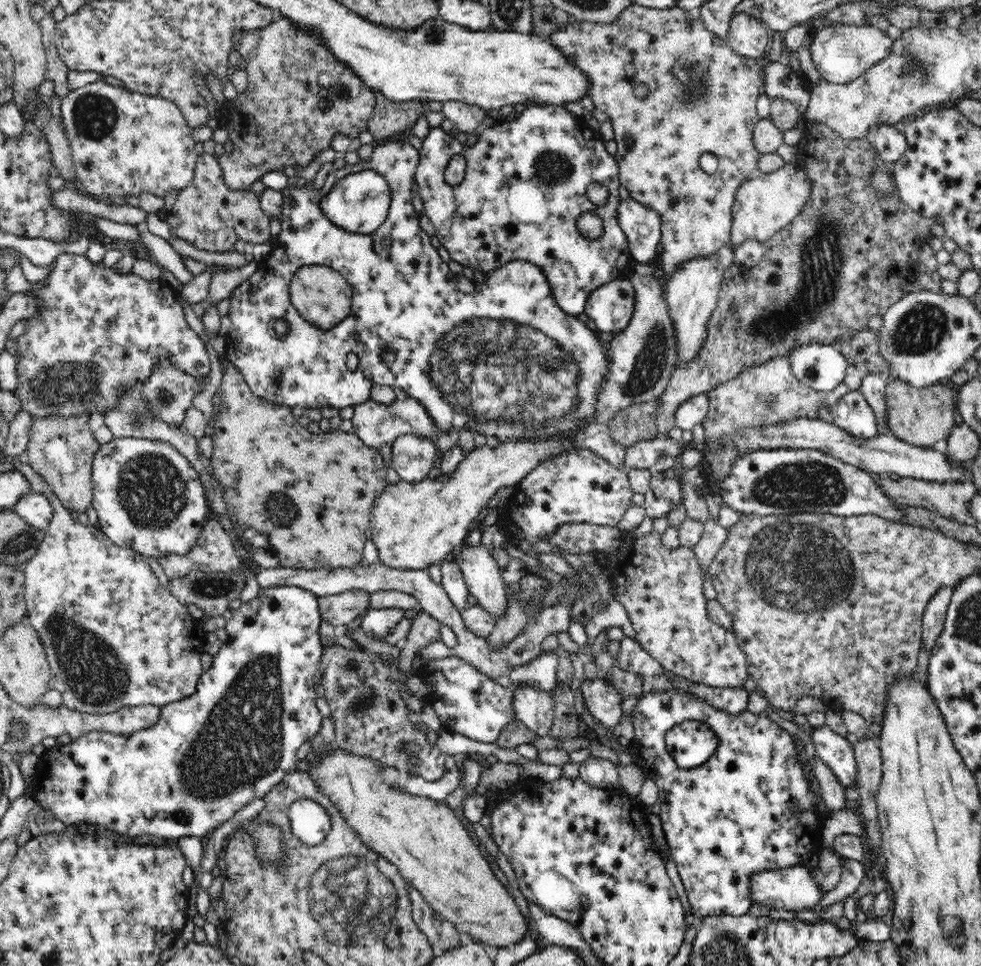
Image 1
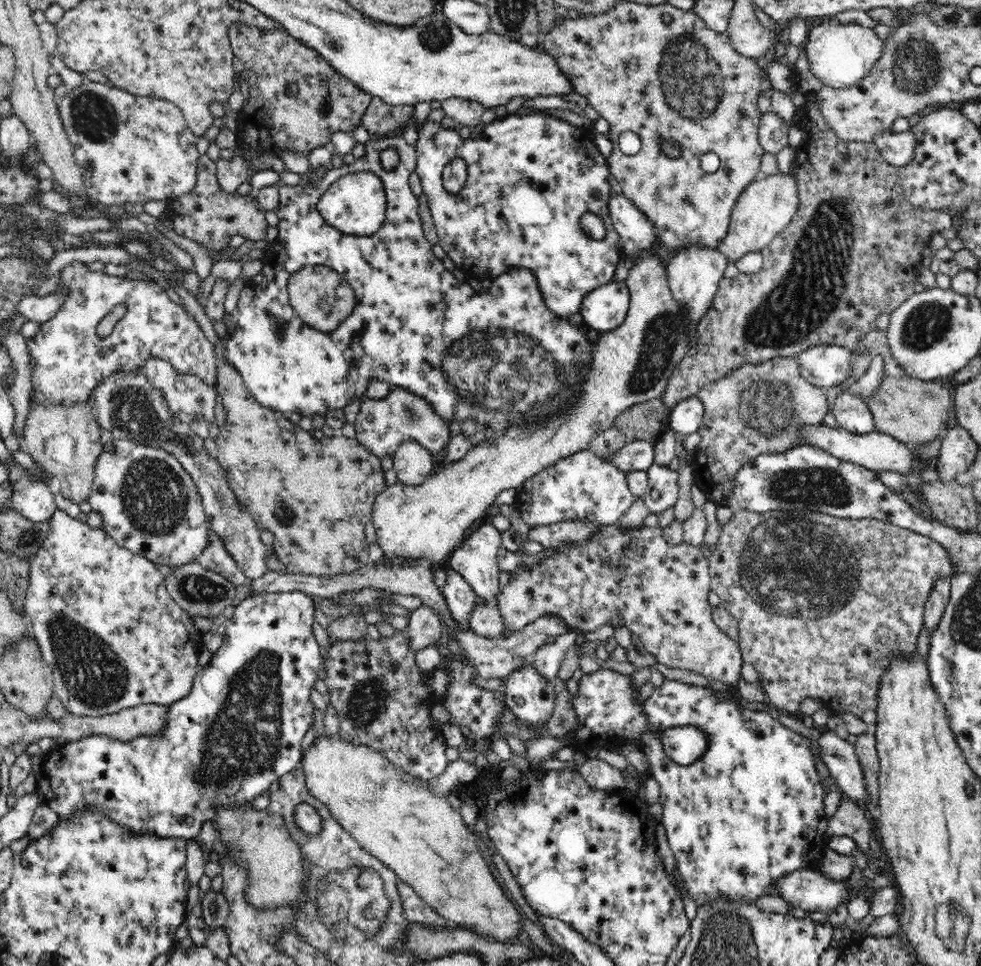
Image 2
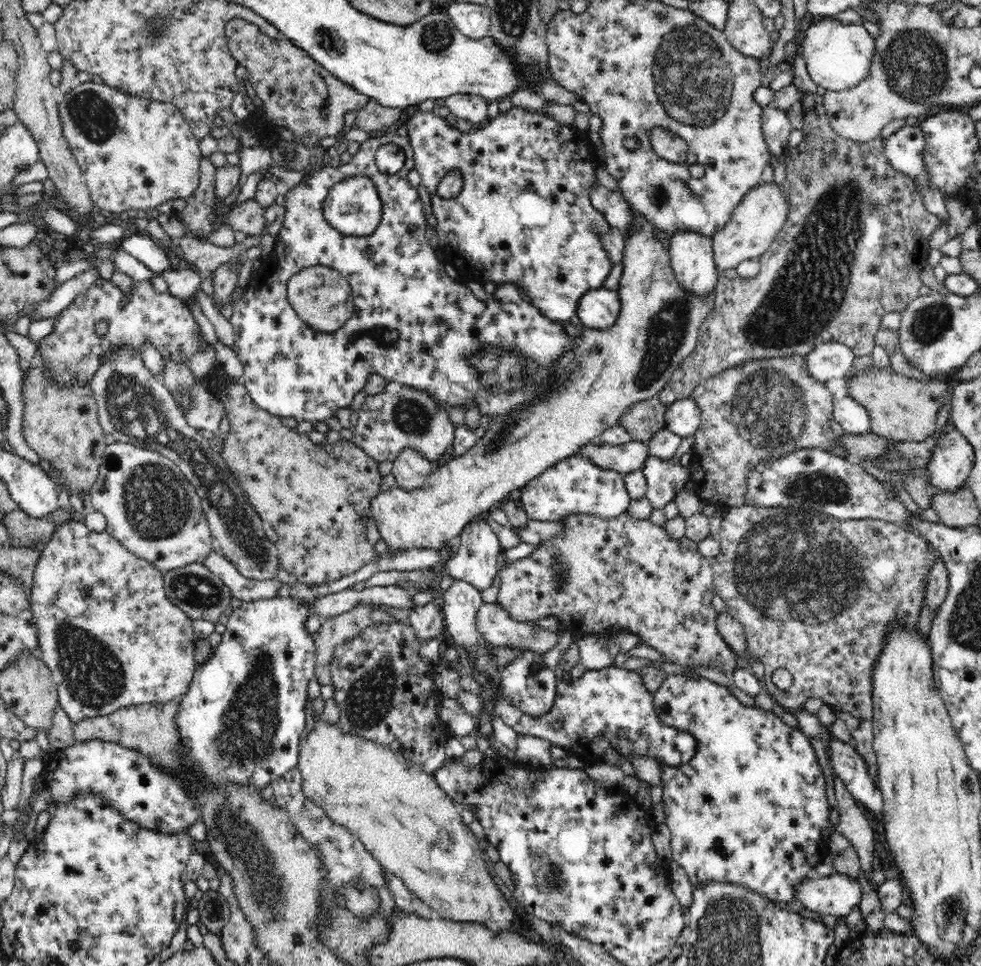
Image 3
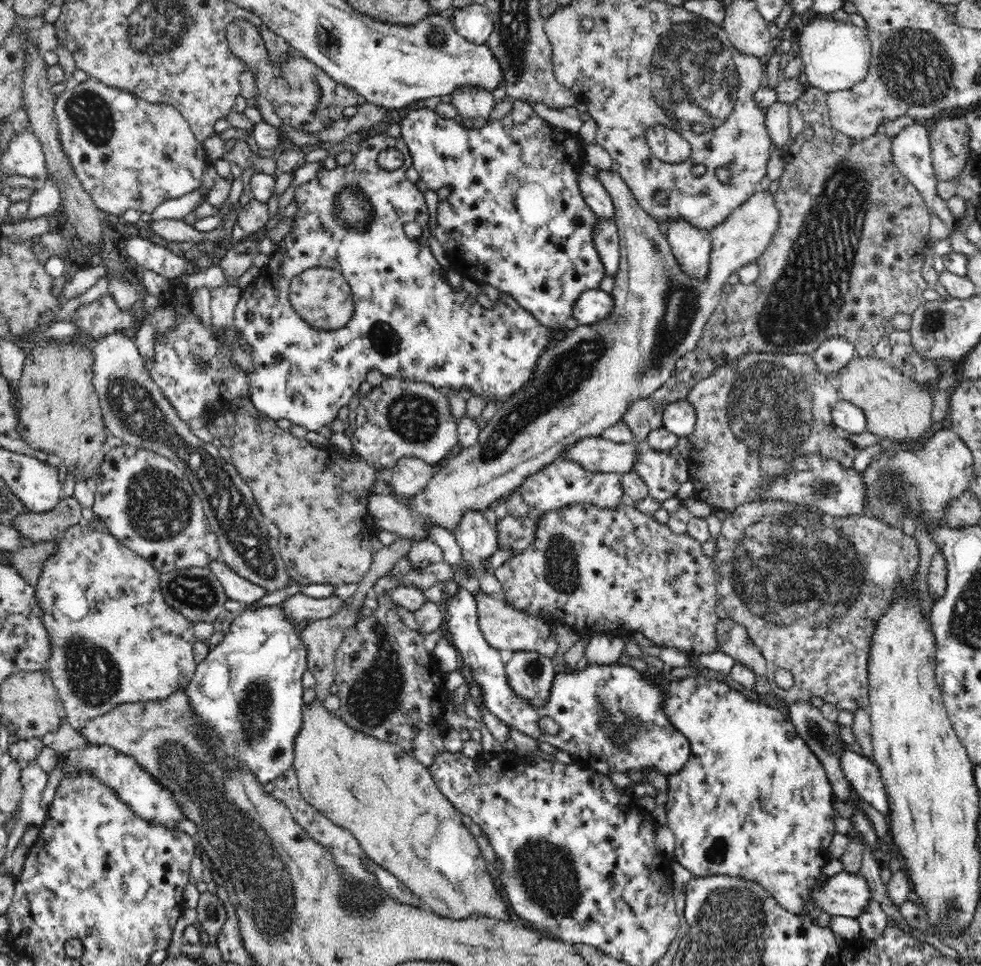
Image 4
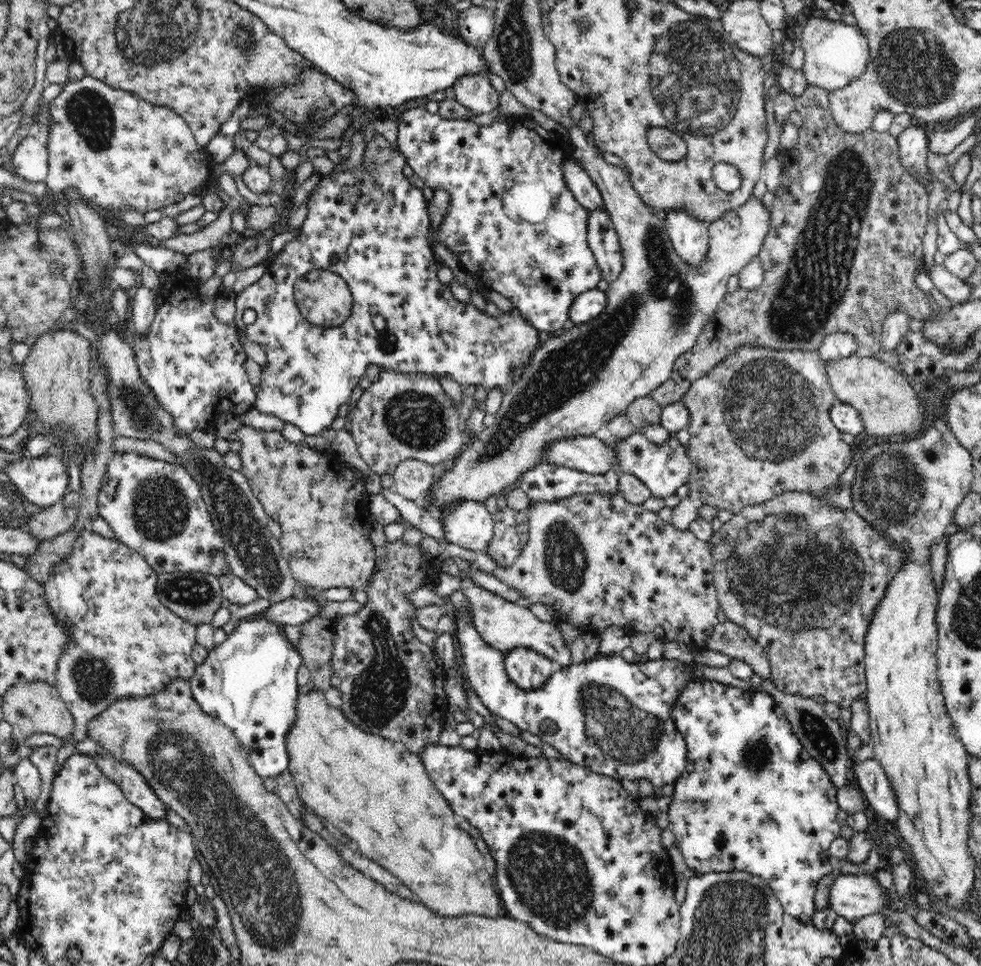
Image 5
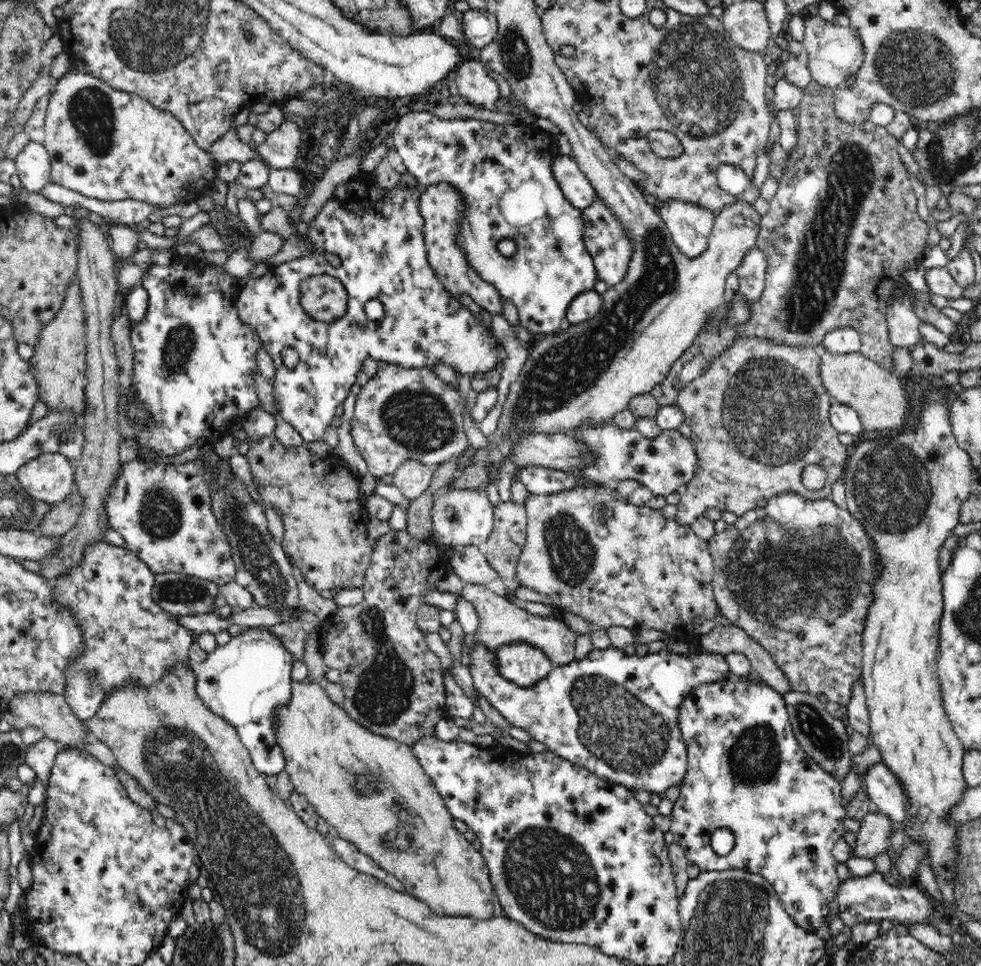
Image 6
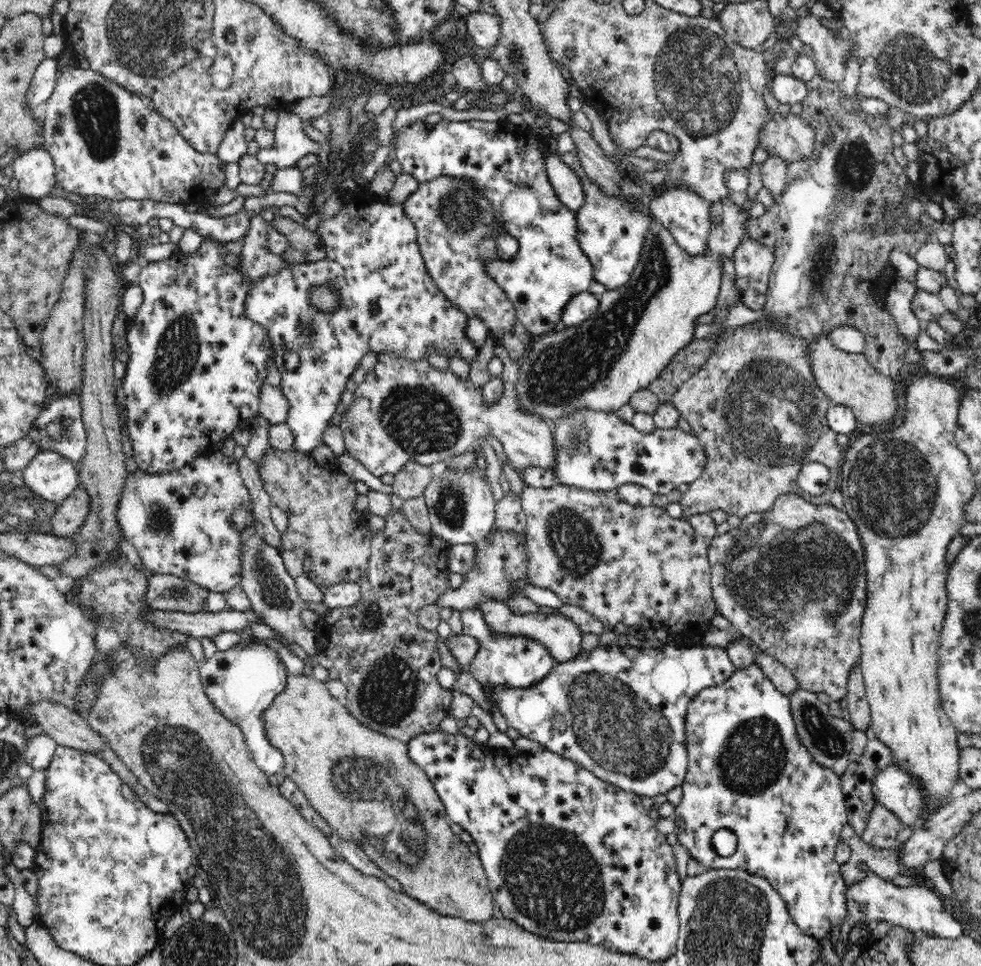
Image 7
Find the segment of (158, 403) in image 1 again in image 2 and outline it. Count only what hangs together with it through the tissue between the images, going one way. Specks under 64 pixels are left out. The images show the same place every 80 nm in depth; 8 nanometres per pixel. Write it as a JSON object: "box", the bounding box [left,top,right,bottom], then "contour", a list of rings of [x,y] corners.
{"box":[143,358,218,425],"contour":[[[150,358],[143,364],[146,377],[150,379],[150,383],[162,391],[164,399],[168,401],[170,413],[174,413],[176,417],[180,417],[182,422],[190,425],[196,416],[202,416],[204,422],[208,425],[214,422],[216,412],[216,398],[218,398],[217,389],[215,386],[207,385],[200,377],[178,372],[175,368],[165,360],[158,358]]]}

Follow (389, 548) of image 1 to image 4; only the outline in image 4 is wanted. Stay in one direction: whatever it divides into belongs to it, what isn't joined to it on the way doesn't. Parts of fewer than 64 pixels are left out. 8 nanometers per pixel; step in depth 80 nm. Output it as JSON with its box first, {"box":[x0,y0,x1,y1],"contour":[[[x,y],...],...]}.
{"box":[368,169,780,542],"contour":[[[600,169],[597,179],[610,193],[616,208],[614,222],[618,228],[621,255],[611,291],[615,301],[614,310],[602,322],[579,326],[568,332],[561,341],[552,344],[552,348],[540,356],[531,379],[521,391],[499,406],[487,426],[482,428],[476,445],[462,449],[458,456],[430,477],[422,494],[414,494],[412,497],[405,494],[374,494],[368,502],[368,512],[371,523],[379,530],[395,532],[397,539],[414,539],[414,542],[429,537],[429,528],[434,525],[452,532],[462,522],[463,516],[468,514],[468,510],[486,510],[504,501],[522,486],[524,479],[555,463],[557,459],[562,459],[569,448],[576,446],[580,440],[601,437],[604,429],[619,423],[635,400],[649,397],[671,378],[675,364],[687,352],[696,348],[704,325],[720,302],[722,286],[727,283],[728,276],[742,265],[755,262],[767,250],[772,235],[780,226],[780,209],[776,205],[775,196],[762,190],[752,193],[744,204],[731,212],[724,223],[712,230],[710,274],[706,280],[697,282],[681,272],[663,224],[638,206],[628,186],[625,186],[624,179],[612,169]]]}

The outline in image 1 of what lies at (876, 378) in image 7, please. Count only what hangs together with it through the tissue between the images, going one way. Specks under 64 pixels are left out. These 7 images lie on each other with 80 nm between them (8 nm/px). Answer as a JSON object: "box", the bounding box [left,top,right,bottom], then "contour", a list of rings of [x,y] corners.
{"box":[885,378,954,448],"contour":[[[894,378],[887,380],[885,388],[886,420],[890,433],[899,440],[916,447],[932,448],[938,441],[947,440],[954,428],[954,391],[950,389],[950,383],[936,383],[929,387],[916,388],[904,381]]]}

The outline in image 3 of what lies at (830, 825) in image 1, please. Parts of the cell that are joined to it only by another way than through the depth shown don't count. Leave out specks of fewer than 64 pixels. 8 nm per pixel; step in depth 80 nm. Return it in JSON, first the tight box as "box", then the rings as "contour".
{"box":[833,775,876,886],"contour":[[[836,775],[833,778],[838,808],[838,817],[836,818],[836,823],[838,824],[834,826],[834,832],[845,836],[856,847],[860,857],[861,870],[869,883],[875,886],[875,883],[872,882],[872,862],[874,850],[876,850],[872,841],[874,830],[872,830],[872,826],[864,817],[860,806],[858,807],[854,803],[854,797],[846,789],[844,782]]]}

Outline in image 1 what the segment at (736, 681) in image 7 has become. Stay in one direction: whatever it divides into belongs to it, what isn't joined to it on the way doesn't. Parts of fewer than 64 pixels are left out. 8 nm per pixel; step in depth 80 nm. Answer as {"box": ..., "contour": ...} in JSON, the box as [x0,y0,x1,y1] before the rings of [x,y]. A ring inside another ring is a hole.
{"box":[630,690,826,920],"contour":[[[676,690],[644,694],[643,697],[639,698],[638,705],[631,714],[631,717],[635,730],[635,737],[630,746],[636,750],[638,754],[639,761],[637,764],[642,769],[642,772],[648,778],[654,780],[658,787],[659,798],[657,802],[660,803],[659,817],[661,818],[661,824],[663,826],[663,831],[665,832],[669,852],[671,853],[670,856],[674,859],[677,872],[682,879],[686,894],[688,895],[690,907],[692,907],[692,914],[694,914],[696,918],[699,920],[706,916],[731,916],[736,918],[748,914],[749,909],[753,904],[752,895],[749,894],[748,878],[752,876],[754,872],[790,868],[792,865],[804,865],[804,862],[806,862],[810,856],[818,855],[822,850],[822,844],[819,844],[819,831],[824,826],[826,818],[818,811],[816,795],[814,795],[814,791],[812,791],[812,787],[810,787],[808,772],[806,772],[806,769],[802,769],[802,763],[800,763],[800,759],[798,759],[798,749],[796,749],[794,737],[776,722],[772,721],[770,717],[766,715],[756,715],[750,713],[748,710],[739,715],[732,715],[717,710],[716,708],[709,707],[709,704],[706,704],[704,699],[694,699],[692,698],[692,695],[680,694],[680,691]],[[684,720],[696,720],[696,722],[707,724],[719,740],[715,753],[710,759],[700,766],[689,769],[680,768],[676,764],[672,755],[667,752],[664,740],[664,734],[671,728],[674,728],[676,724],[682,724]]]}

